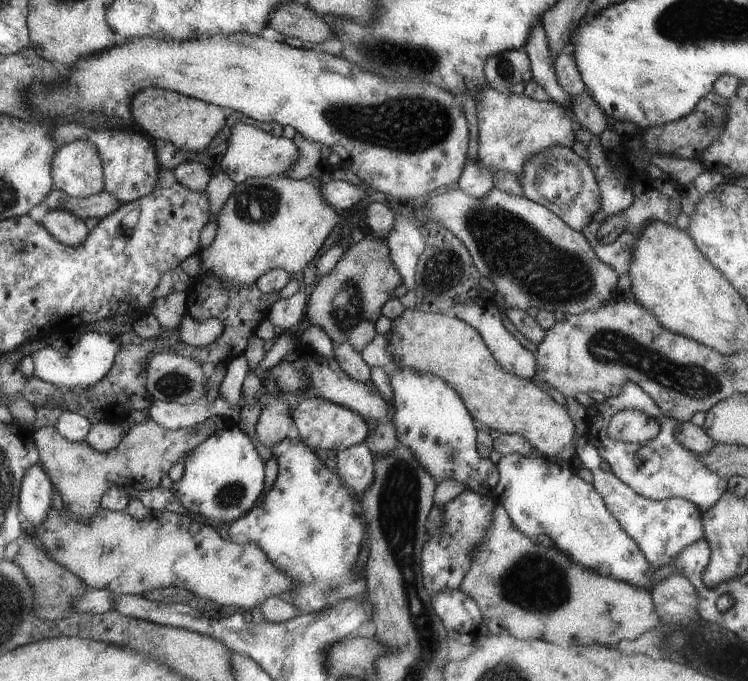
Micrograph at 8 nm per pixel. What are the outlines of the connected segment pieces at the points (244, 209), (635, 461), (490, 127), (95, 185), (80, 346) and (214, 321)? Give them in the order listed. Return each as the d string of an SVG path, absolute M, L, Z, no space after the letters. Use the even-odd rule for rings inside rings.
M286 174L252 177L244 180L243 183L237 183L231 198L227 200L223 210L219 212L213 243L199 250L201 272L196 277L210 271L215 274L216 280L224 282L225 289L235 291L256 284L263 275L272 269L282 269L292 275L304 270L304 266L318 254L324 240L338 224L337 210L324 196L323 184L321 180L314 177L293 179Z
M633 382L623 384L623 391L616 397L608 397L604 402L595 402L585 406L588 418L586 422L590 427L586 435L590 442L598 449L599 456L608 462L610 470L615 473L624 484L631 485L643 497L652 500L662 500L670 497L682 497L692 501L699 510L708 510L714 506L718 499L728 490L728 480L718 476L703 464L702 458L697 457L691 450L685 449L676 438L676 428L679 422L663 415L654 398L644 392L640 385ZM622 409L640 411L659 420L660 432L648 442L631 443L630 441L614 440L607 433L610 419Z
M483 87L479 92L477 103L477 117L479 128L478 160L495 174L497 170L506 169L516 174L521 173L523 164L538 151L549 149L554 145L572 148L575 141L576 122L570 108L550 101L535 101L524 94L501 93L492 87Z
M79 140L59 150L54 163L56 188L76 198L106 190L105 162L92 141Z
M107 327L96 332L79 333L77 337L66 343L60 350L46 347L32 355L36 364L33 376L57 384L64 390L73 390L82 386L90 388L96 386L105 376L110 374L116 366L120 351L123 349L123 340L120 335L111 333Z
M186 314L181 318L178 331L181 341L192 346L206 346L216 338L220 338L224 325L216 317L210 317L200 322Z

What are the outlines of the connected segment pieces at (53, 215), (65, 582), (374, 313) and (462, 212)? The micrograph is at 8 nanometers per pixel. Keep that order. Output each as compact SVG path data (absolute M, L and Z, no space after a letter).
M64 209L49 211L43 223L58 240L72 246L81 245L91 235L86 219Z
M33 533L21 540L22 546L14 561L27 572L28 578L35 589L35 602L38 616L50 620L62 620L76 614L75 601L80 600L90 586L84 582L71 568L58 562L46 548L37 540Z
M370 232L358 243L352 245L339 263L328 274L318 279L310 289L306 316L310 325L321 326L334 345L349 342L359 353L376 336L374 325L381 316L381 308L385 302L393 298L395 290L403 284L403 276L391 259L391 249L386 241Z
M458 186L435 193L428 204L424 204L424 208L428 210L428 218L438 220L440 225L464 243L480 276L494 282L496 291L502 296L508 309L526 311L528 308L537 308L538 311L544 309L552 313L579 315L587 310L595 311L617 297L617 272L599 259L582 231L568 227L551 209L526 196L513 195L496 186L483 197L469 195Z

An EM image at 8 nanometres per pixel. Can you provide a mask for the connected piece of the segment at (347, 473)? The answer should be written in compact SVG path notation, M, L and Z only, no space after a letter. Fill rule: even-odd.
M362 442L343 451L338 451L336 458L338 463L334 471L344 483L352 487L358 495L361 495L375 481L374 459L367 444Z

